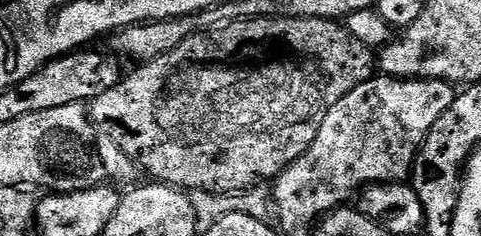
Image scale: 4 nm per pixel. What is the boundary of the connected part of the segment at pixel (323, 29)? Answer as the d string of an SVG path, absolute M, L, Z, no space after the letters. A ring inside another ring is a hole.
M244 18L241 22L228 22L217 30L200 30L197 34L185 33L184 38L173 50L160 54L139 63L137 70L132 70L121 77L114 88L102 92L97 98L91 99L90 117L92 122L137 167L140 166L149 174L148 178L157 183L167 183L181 191L189 192L194 189L204 189L217 196L234 195L257 185L258 180L275 180L286 167L298 160L308 150L308 145L314 140L316 128L321 118L330 107L336 103L345 92L352 90L369 77L374 70L373 47L362 44L348 31L347 25L341 24L335 18Z

